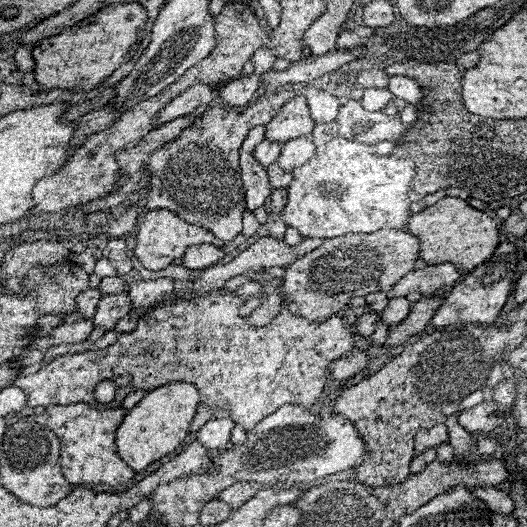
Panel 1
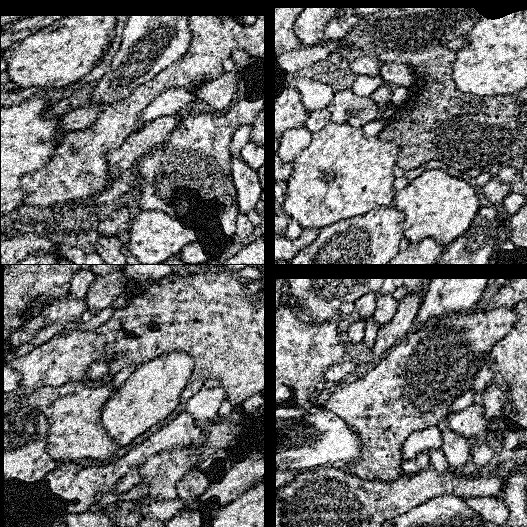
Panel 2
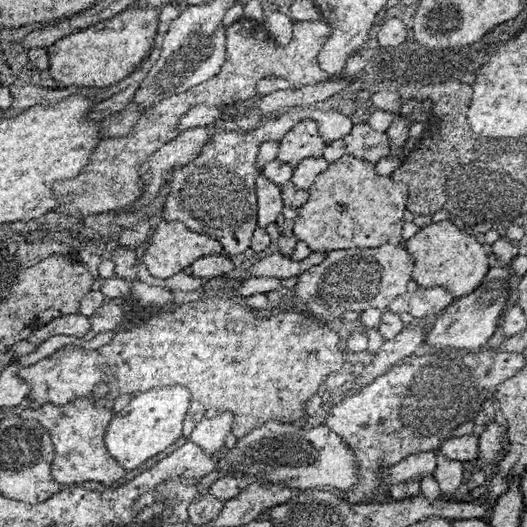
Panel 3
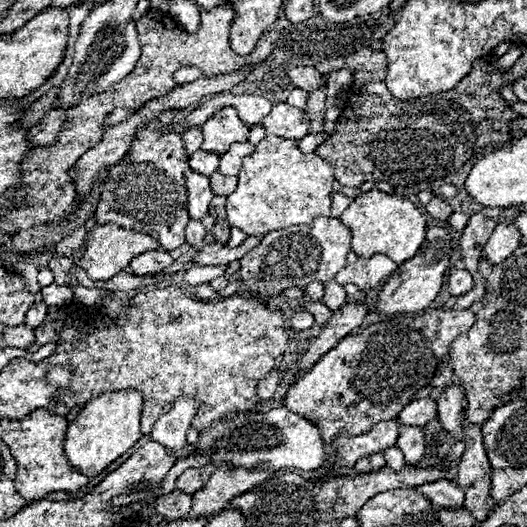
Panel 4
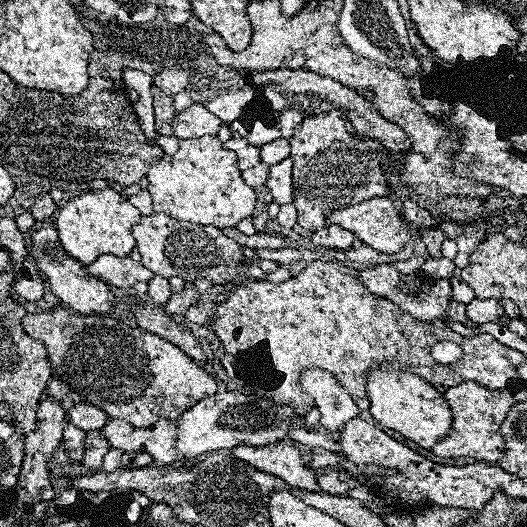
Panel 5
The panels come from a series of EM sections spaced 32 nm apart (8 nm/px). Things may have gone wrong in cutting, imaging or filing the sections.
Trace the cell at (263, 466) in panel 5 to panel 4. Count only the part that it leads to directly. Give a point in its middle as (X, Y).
(228, 482)

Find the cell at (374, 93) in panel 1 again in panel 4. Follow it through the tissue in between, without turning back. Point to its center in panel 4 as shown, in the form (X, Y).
(298, 98)

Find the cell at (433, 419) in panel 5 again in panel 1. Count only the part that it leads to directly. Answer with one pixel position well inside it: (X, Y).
(160, 425)

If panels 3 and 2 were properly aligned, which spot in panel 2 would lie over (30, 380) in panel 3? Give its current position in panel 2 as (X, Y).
(25, 367)

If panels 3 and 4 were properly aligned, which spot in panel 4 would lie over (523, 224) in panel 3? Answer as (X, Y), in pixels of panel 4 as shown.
(454, 182)

